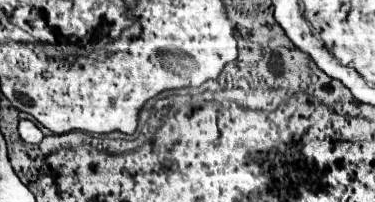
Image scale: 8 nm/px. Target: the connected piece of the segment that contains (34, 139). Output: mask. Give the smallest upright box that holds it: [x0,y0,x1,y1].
[19,119,43,143]

